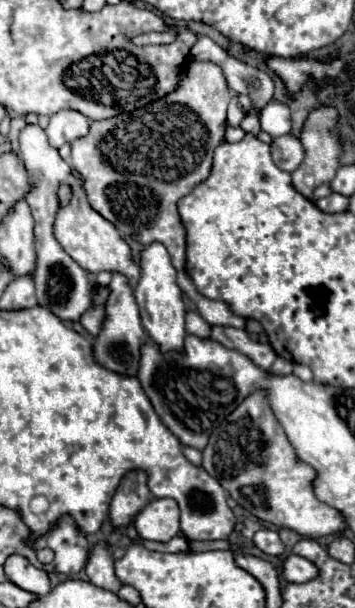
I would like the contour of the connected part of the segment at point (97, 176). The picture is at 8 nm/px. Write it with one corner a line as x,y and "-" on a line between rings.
191,62
181,74
181,86
173,94
137,108
131,114
91,122
89,134
71,144
71,166
83,180
91,208
125,234
125,238
133,238
143,246
161,242
175,270
183,270
185,266
185,228
177,212
177,200
191,194
191,190
209,176
213,150
223,142
221,126
225,126
229,100
229,86
221,66
213,62

